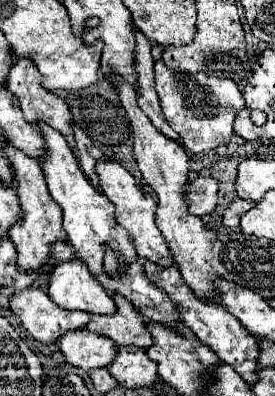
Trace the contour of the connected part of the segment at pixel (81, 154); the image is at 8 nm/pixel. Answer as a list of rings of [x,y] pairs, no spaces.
[[[71,122],[73,126],[73,136],[75,136],[75,152],[77,152],[77,158],[79,158],[79,164],[85,172],[85,176],[93,182],[93,186],[99,188],[99,178],[95,174],[95,162],[99,158],[103,158],[103,152],[97,150],[97,146],[93,146],[91,138],[81,130],[81,126],[77,126],[75,122]]]

